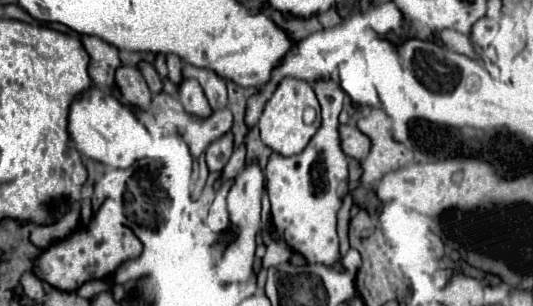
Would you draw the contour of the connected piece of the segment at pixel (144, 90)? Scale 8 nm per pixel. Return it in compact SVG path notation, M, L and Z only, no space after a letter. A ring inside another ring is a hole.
M134 66L118 68L116 70L116 84L122 92L122 98L130 106L136 106L138 110L148 110L148 104L152 100L152 92L150 92L150 88L138 68L134 68Z

